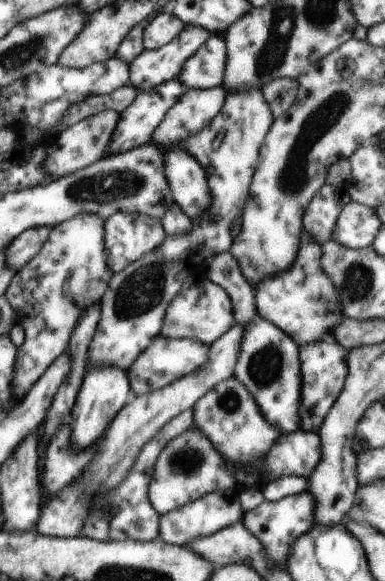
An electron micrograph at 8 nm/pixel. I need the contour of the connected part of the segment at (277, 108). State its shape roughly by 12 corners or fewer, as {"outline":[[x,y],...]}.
{"outline":[[275,78],[260,90],[274,118],[295,103],[296,78]]}

